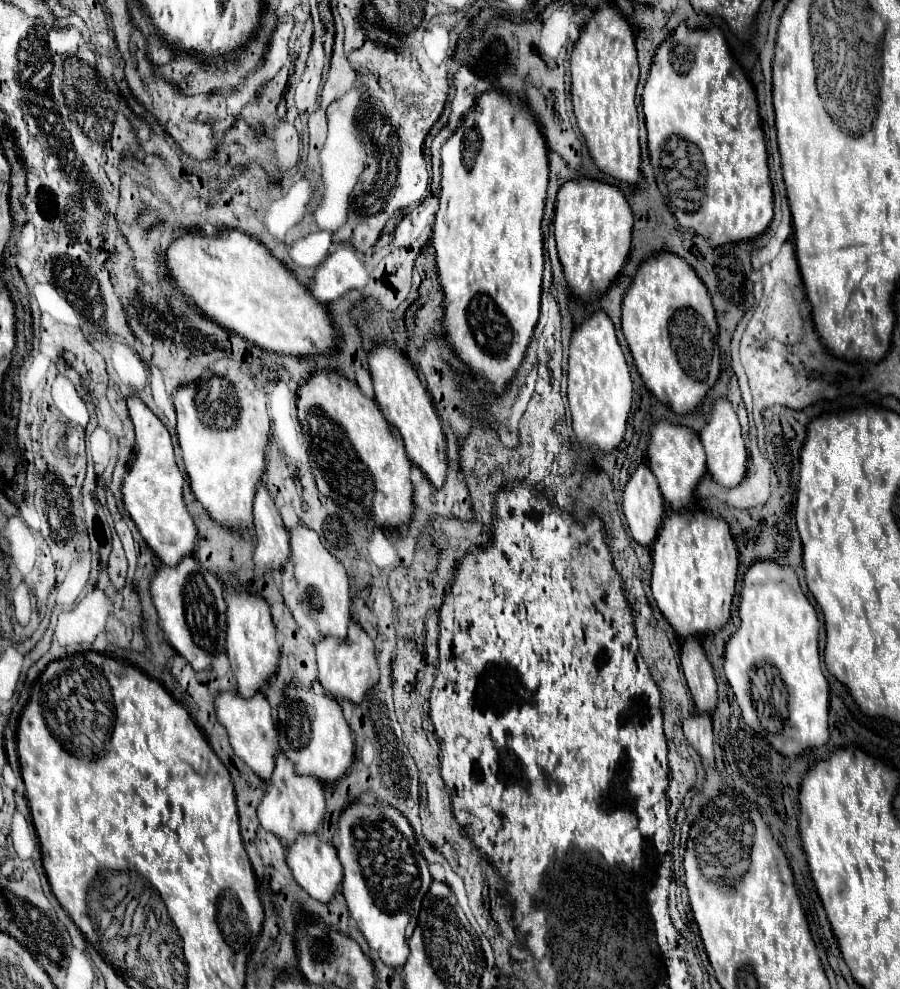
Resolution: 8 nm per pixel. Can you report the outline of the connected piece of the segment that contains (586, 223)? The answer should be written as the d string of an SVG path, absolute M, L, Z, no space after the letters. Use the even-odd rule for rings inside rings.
M589 178L561 186L555 204L553 234L567 286L581 304L601 298L621 272L631 246L631 226L633 214L619 188Z

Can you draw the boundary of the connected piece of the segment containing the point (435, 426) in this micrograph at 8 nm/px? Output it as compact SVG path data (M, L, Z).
M379 346L377 350L373 350L369 354L369 370L375 384L375 402L379 404L387 424L399 430L411 464L415 464L439 490L447 474L447 444L431 396L421 384L417 370L411 366L405 354L401 354L393 346Z

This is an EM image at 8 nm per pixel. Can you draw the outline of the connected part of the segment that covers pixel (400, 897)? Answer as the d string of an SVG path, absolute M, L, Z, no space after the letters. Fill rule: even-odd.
M359 800L343 810L339 818L339 840L337 852L345 870L341 892L351 918L369 942L369 948L377 950L387 966L401 968L409 958L405 928L413 908L421 906L431 886L429 864L421 854L415 832L407 818L393 806L375 806Z

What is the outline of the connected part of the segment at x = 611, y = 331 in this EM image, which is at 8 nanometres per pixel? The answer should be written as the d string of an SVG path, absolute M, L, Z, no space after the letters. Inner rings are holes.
M603 310L577 326L571 336L567 400L579 446L595 446L599 452L609 454L621 444L631 410L631 380L623 350L615 336L615 326Z

